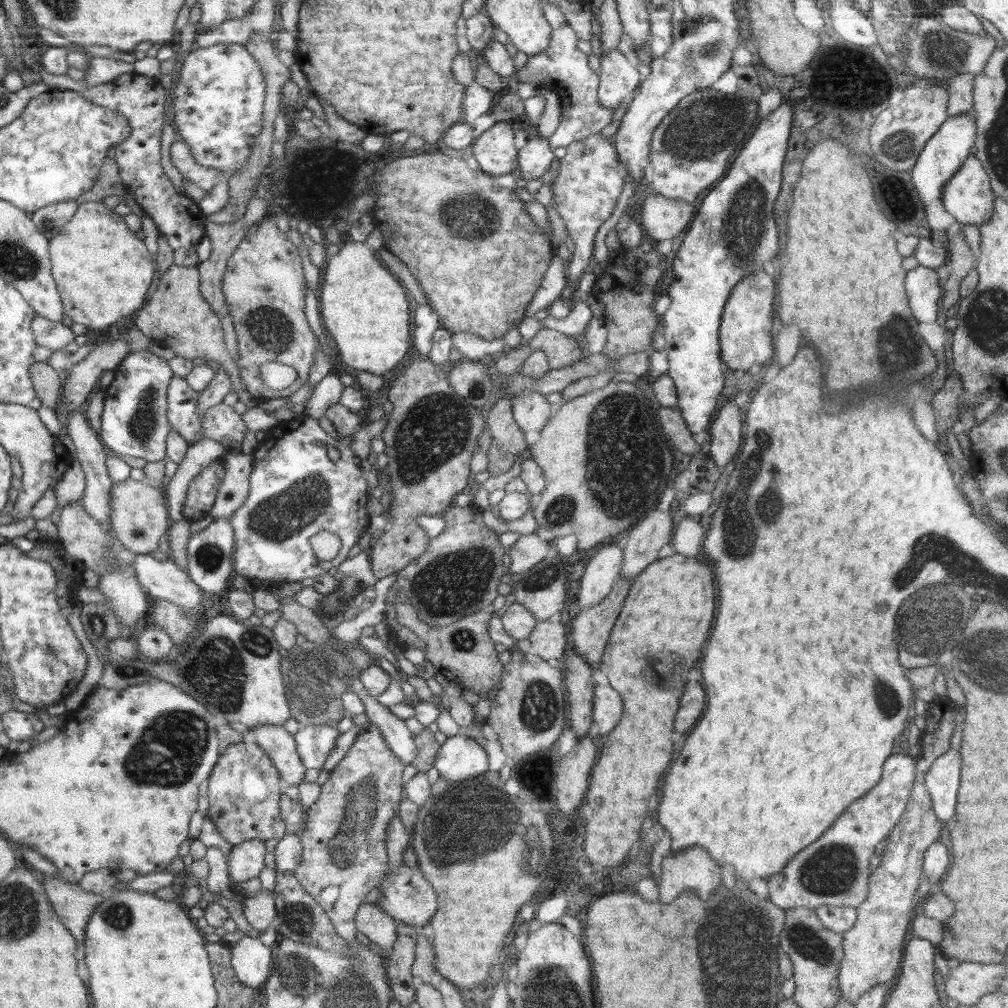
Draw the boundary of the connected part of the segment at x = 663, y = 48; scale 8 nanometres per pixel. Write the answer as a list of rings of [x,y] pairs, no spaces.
[[[669,7],[649,8],[650,40],[648,47],[655,56],[662,56],[669,51],[673,43],[673,26]]]

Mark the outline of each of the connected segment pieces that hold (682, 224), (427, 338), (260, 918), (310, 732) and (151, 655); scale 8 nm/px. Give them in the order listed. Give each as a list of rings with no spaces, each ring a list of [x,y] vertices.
[[[649,193],[642,204],[641,227],[654,242],[673,240],[687,228],[695,214],[693,200],[666,198]]]
[[[418,305],[414,314],[414,347],[426,357],[432,347],[432,338],[441,331],[439,317],[429,305]]]
[[[260,891],[254,897],[241,897],[246,920],[258,931],[264,931],[276,916],[273,892]]]
[[[316,724],[301,726],[294,734],[296,751],[302,765],[307,768],[323,768],[327,757],[336,750],[336,739],[340,735],[336,726]]]
[[[146,625],[144,631],[136,638],[138,654],[151,661],[168,659],[176,652],[173,640],[161,626]]]

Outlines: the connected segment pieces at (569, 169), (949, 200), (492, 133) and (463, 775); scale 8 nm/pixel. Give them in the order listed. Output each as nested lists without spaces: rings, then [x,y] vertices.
[[[600,132],[574,141],[566,147],[566,154],[559,160],[558,177],[550,184],[554,207],[562,217],[570,238],[574,241],[574,254],[570,255],[566,265],[569,289],[574,287],[573,284],[578,279],[581,279],[590,264],[594,236],[598,228],[610,218],[613,206],[624,188],[626,173],[622,170],[619,154],[613,142],[614,137],[604,138]]]
[[[973,154],[963,160],[962,166],[951,176],[942,188],[941,202],[943,207],[962,225],[978,226],[990,220],[994,212],[995,199],[988,173],[984,170],[981,160]]]
[[[500,121],[474,140],[471,154],[480,168],[494,177],[511,173],[518,167],[518,151],[514,145],[512,127]]]
[[[460,733],[448,737],[440,746],[434,767],[440,772],[440,778],[450,783],[468,780],[478,776],[489,767],[486,750],[475,739]]]

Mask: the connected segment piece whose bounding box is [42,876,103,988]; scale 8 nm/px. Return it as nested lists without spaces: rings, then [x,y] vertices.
[[[44,876],[42,883],[46,897],[50,899],[54,912],[60,917],[62,924],[72,933],[78,942],[78,976],[89,988],[89,970],[84,964],[82,948],[85,948],[85,928],[88,919],[101,904],[103,898],[83,890],[78,884],[62,880],[56,876]]]

